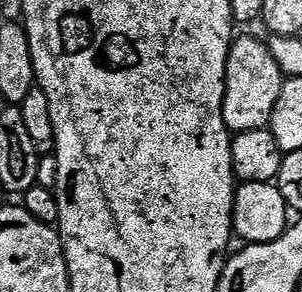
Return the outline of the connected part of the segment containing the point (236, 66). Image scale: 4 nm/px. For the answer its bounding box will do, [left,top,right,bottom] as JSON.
[222,35,284,133]

